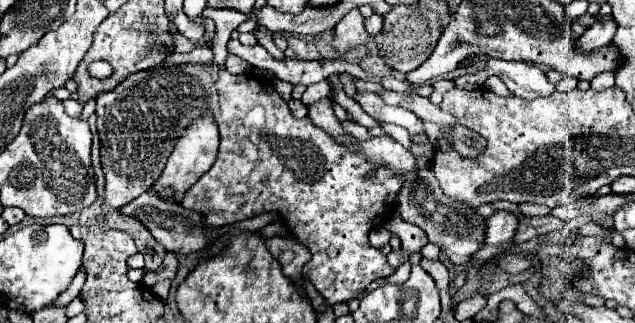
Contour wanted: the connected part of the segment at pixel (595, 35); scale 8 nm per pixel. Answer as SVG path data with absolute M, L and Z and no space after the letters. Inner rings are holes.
M603 20L603 22L595 22L591 28L587 28L587 32L579 38L579 48L585 52L593 52L601 46L611 44L613 34L617 30L617 22L613 20Z

